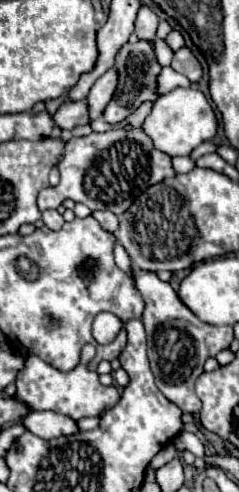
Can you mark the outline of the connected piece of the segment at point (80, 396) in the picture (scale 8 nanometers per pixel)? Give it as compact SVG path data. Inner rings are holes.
M30 355L26 359L24 369L16 377L16 387L18 387L16 397L20 401L24 401L30 409L34 409L34 411L38 411L38 409L56 411L56 413L68 415L72 419L100 417L102 411L112 409L120 399L118 389L114 385L110 385L110 387L102 385L96 371L90 371L84 365L78 365L72 371L58 371L36 355Z

